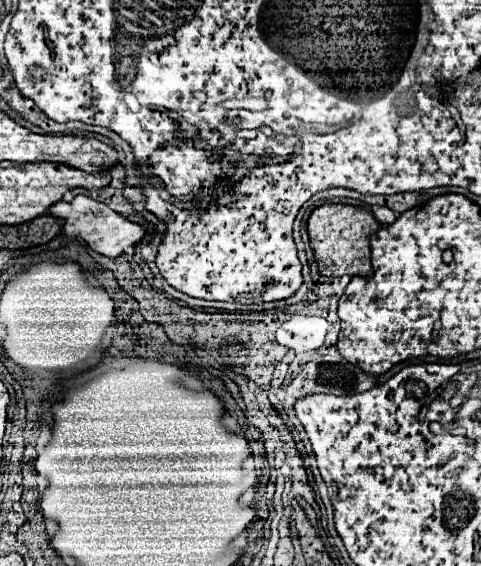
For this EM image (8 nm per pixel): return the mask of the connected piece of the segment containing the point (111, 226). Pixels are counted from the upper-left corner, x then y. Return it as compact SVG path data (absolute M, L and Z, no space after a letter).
M77 195L69 203L57 201L47 209L47 213L51 213L53 217L63 221L63 229L61 229L63 235L81 237L93 251L97 251L105 257L119 257L127 247L139 243L145 237L145 229L141 225L127 221L125 217L121 217L119 213L109 209L109 205L93 201L91 197L85 197L85 195Z

